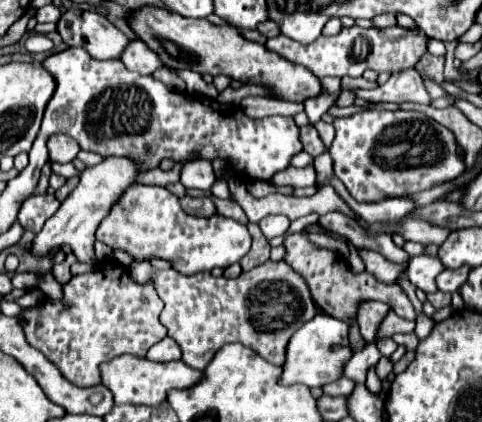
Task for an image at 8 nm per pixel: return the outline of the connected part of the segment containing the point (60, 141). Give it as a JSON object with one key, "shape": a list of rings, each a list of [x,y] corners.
{"shape":[[[52,135],[48,139],[48,151],[50,151],[50,161],[70,163],[80,153],[80,145],[68,135]]]}

